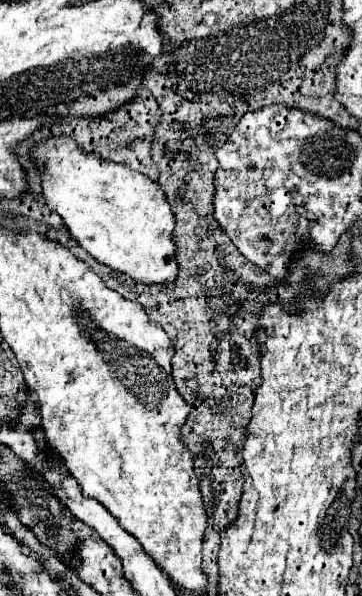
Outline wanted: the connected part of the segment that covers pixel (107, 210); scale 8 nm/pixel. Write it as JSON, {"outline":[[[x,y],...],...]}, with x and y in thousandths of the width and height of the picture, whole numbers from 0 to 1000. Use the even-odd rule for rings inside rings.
{"outline":[[[196,228],[113,235],[80,248],[80,262],[119,295],[119,329],[130,346],[174,366],[196,399],[213,403],[213,409],[268,440],[401,477],[461,477],[489,466],[483,409],[472,403],[483,362],[467,339],[456,336],[456,322],[434,305],[367,289],[362,282],[345,282],[345,275],[229,255]]]}

